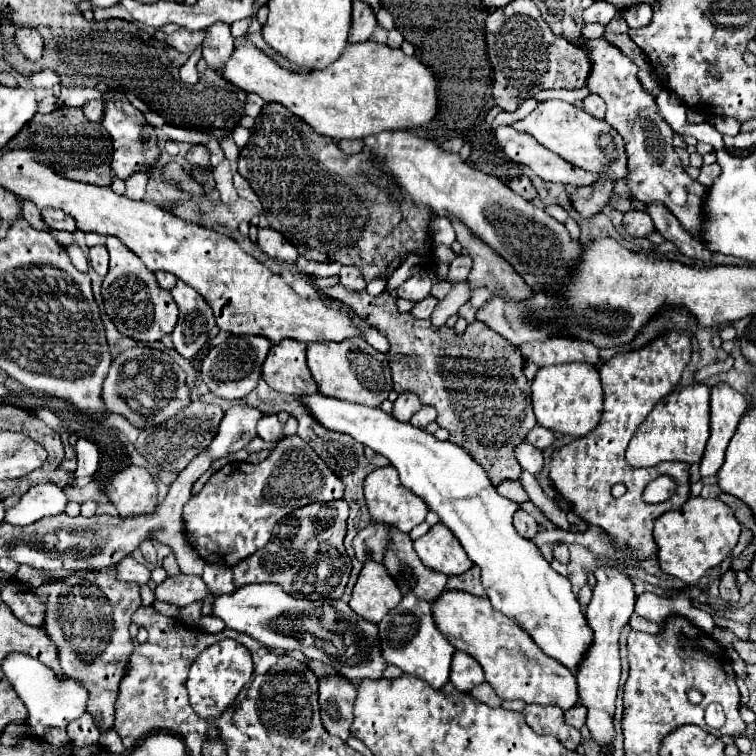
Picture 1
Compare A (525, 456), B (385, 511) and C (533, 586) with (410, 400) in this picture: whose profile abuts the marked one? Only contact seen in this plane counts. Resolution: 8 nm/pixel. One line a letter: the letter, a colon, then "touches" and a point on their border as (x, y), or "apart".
A: apart
B: apart
C: touches (398, 419)

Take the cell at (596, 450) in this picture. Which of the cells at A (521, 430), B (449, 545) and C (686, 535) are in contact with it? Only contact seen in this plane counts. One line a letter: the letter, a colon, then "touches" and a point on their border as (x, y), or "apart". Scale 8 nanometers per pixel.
A: apart
B: apart
C: touches (658, 517)

